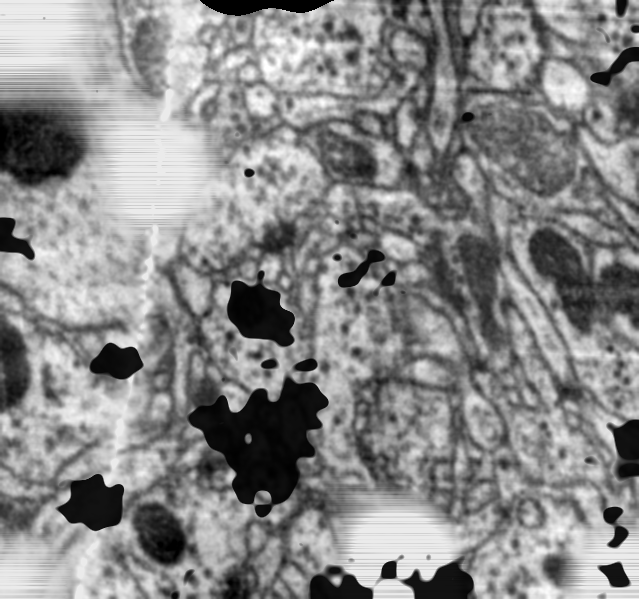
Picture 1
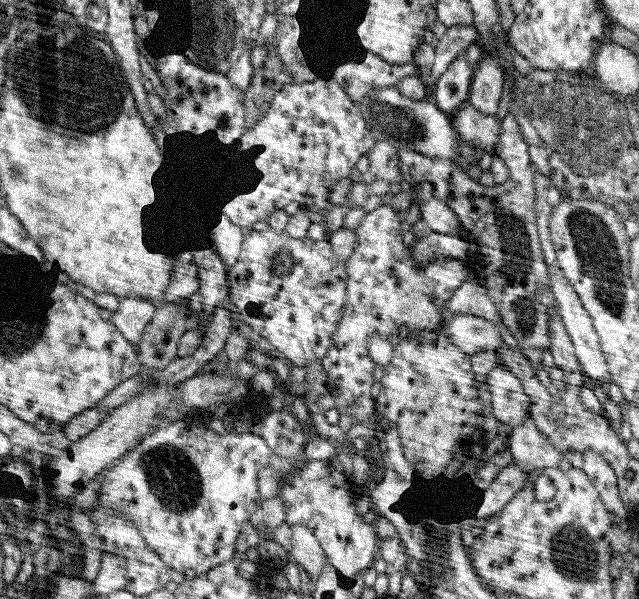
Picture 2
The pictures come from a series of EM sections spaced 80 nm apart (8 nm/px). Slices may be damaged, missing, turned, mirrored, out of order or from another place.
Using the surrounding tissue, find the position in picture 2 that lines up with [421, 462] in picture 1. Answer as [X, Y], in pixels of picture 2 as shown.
[434, 428]

